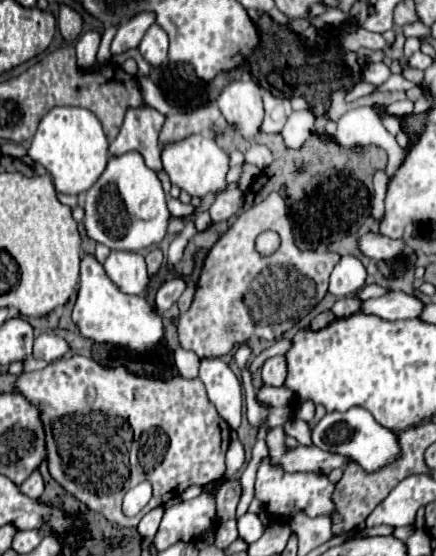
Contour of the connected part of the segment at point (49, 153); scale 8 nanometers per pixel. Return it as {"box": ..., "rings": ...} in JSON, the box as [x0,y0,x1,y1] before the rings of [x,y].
{"box":[27,108,109,196],"rings":[[[53,108],[41,118],[27,154],[49,172],[59,192],[77,196],[87,192],[97,182],[99,174],[103,174],[109,160],[107,148],[109,144],[101,122],[93,112],[85,108]]]}

